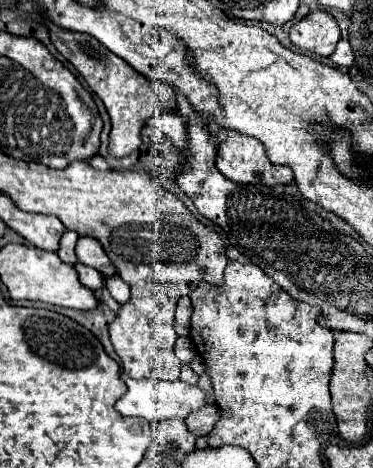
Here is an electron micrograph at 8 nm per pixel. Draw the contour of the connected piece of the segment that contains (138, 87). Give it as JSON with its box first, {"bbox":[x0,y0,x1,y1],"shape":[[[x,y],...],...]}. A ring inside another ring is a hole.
{"bbox":[47,22,177,158],"shape":[[[49,22],[47,26],[51,32],[53,46],[79,70],[83,80],[89,84],[89,88],[101,98],[101,102],[107,108],[107,114],[111,118],[111,134],[109,134],[109,154],[111,156],[121,158],[121,156],[135,152],[143,142],[141,138],[143,126],[147,126],[147,122],[153,116],[171,112],[177,108],[177,96],[171,86],[145,78],[143,74],[133,70],[125,60],[121,60],[111,50],[107,50],[93,36],[71,32],[71,30],[61,30]]]}

